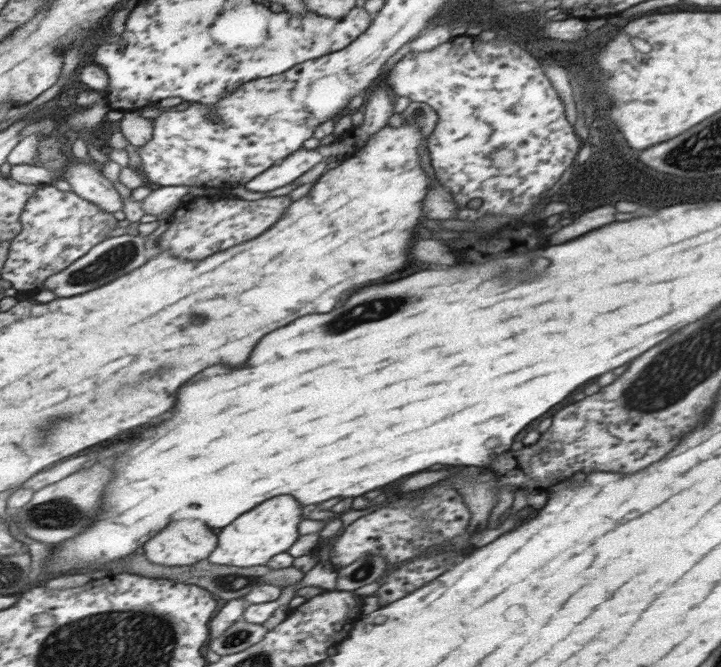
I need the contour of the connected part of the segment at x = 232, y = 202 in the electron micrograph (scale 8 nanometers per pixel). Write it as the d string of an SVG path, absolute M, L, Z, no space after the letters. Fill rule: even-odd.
M228 195L218 200L206 196L194 198L185 206L177 208L172 214L168 229L159 237L156 251L169 252L173 256L181 256L187 260L197 260L197 262L205 260L211 254L229 250L231 246L237 246L261 236L283 218L283 214L293 202L295 200L287 195L263 197L253 201Z

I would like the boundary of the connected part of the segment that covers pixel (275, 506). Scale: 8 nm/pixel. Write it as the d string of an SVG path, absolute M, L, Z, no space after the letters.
M281 496L281 498L273 498L269 502L263 502L261 506L256 506L253 512L245 513L237 518L232 525L217 531L219 544L217 544L216 550L212 552L212 556L209 557L209 562L241 568L267 565L267 562L271 561L273 557L286 553L299 540L299 524L301 524L301 520L305 519L301 512L303 512L303 508L293 496Z

